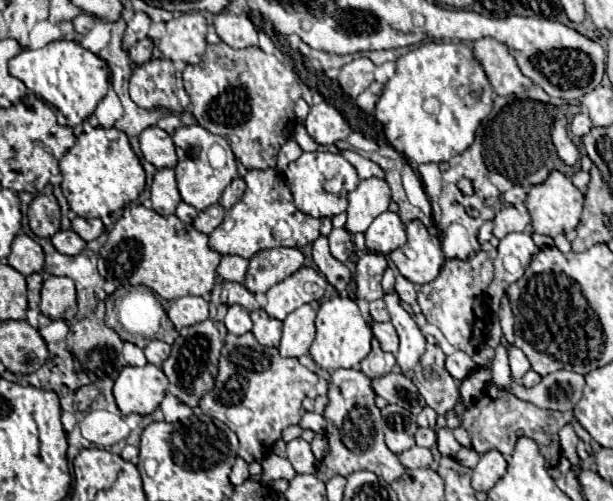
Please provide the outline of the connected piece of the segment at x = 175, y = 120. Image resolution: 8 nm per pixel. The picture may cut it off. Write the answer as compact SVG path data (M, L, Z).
M168 114L168 116L164 116L164 118L158 120L158 126L160 126L162 130L166 130L168 134L172 134L180 124L182 124L180 118L178 118L178 116L172 116L172 114Z

